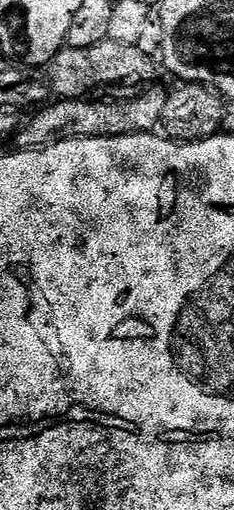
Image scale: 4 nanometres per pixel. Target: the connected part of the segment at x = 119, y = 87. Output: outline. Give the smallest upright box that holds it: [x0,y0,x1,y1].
[47,41,157,102]

